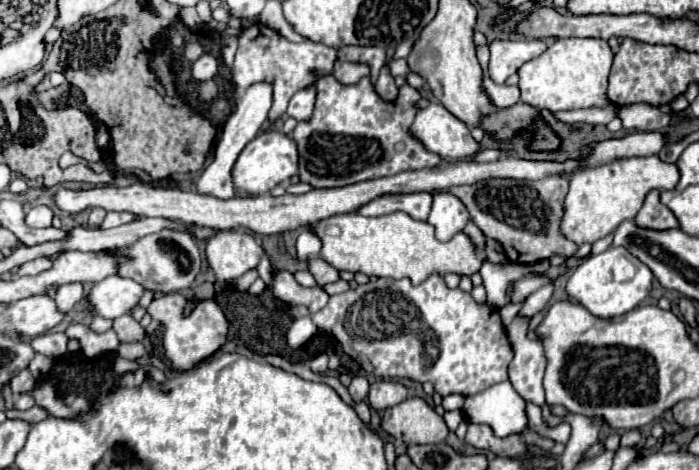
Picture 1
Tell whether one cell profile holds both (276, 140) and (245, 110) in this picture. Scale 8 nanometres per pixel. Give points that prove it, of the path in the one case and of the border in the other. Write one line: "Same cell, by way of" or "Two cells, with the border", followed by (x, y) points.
Two cells, with the border (232, 173), (235, 162), (244, 150), (244, 147), (249, 145), (250, 141), (253, 141), (254, 137), (257, 137), (264, 128)

